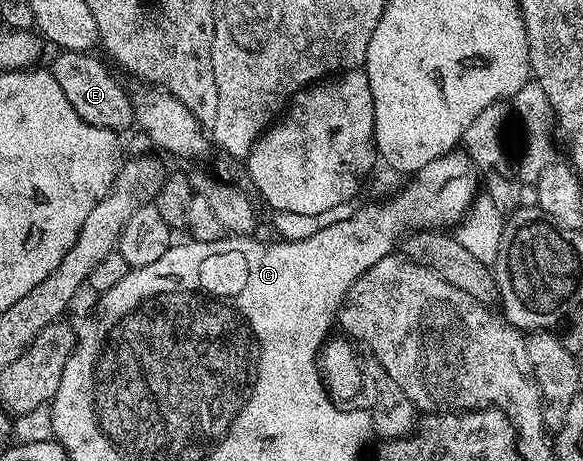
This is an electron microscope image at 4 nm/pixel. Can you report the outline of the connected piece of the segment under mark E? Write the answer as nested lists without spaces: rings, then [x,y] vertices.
[[[60,50],[57,58],[50,63],[54,80],[62,87],[62,96],[70,100],[70,108],[86,120],[86,124],[94,124],[98,128],[125,132],[134,126],[134,102],[120,82],[99,62],[92,52],[82,50]]]

